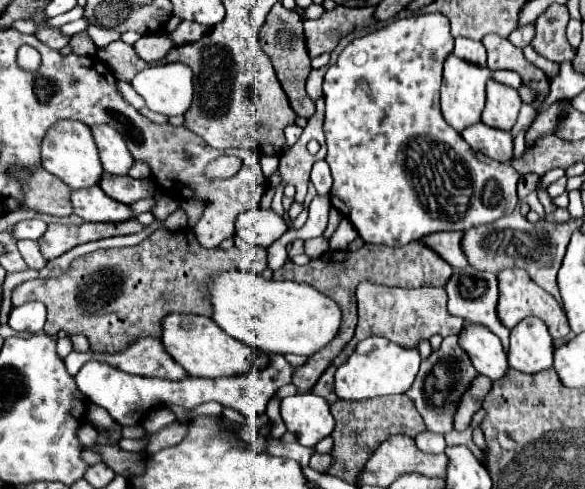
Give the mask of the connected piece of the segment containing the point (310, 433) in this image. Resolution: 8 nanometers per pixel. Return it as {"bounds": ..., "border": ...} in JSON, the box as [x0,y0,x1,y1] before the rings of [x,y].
{"bounds":[281,392,335,448],"border":[[[311,392],[283,398],[281,416],[287,430],[297,436],[299,444],[309,448],[329,436],[335,426],[329,404]]]}

